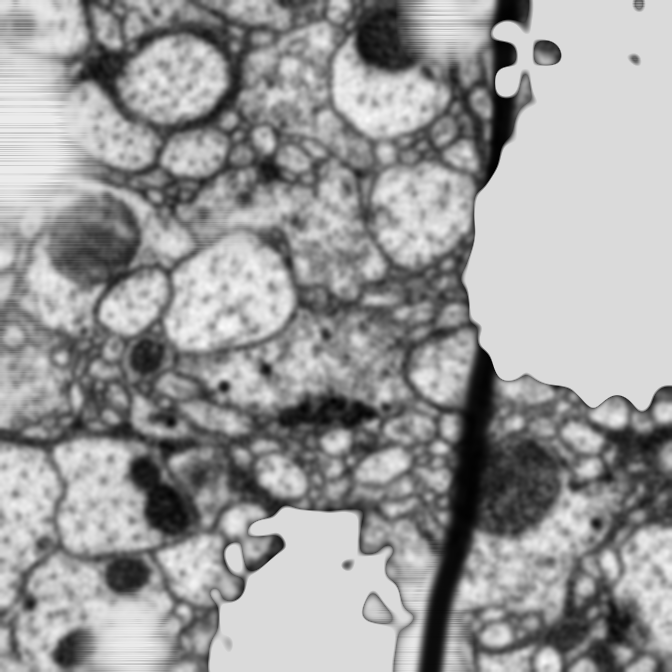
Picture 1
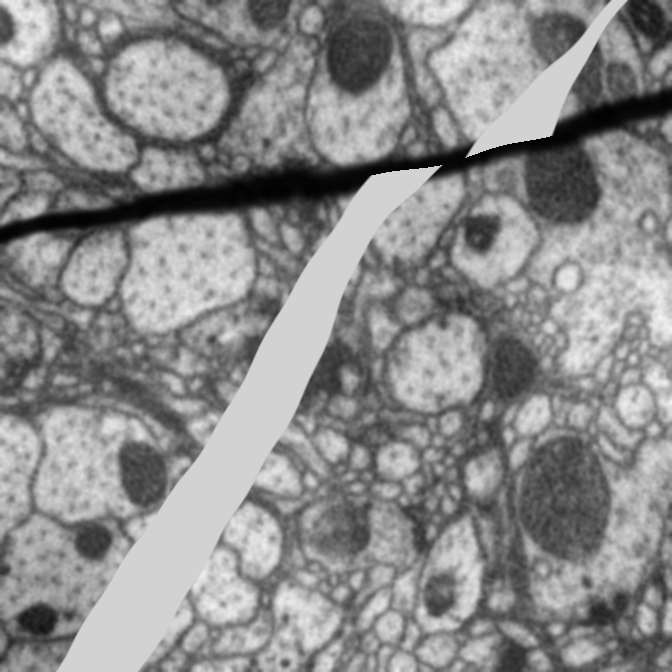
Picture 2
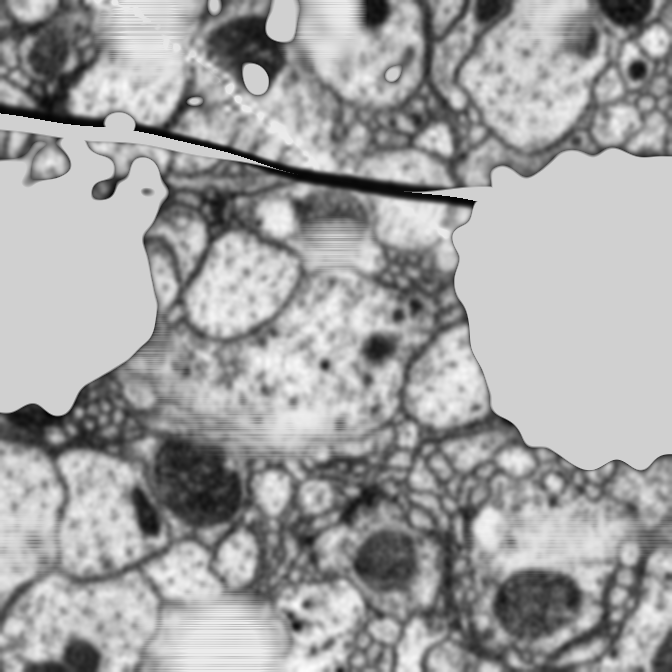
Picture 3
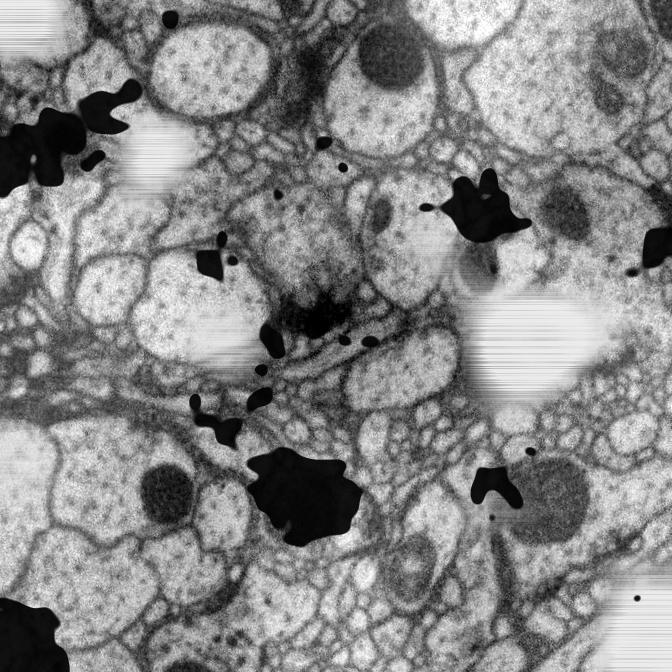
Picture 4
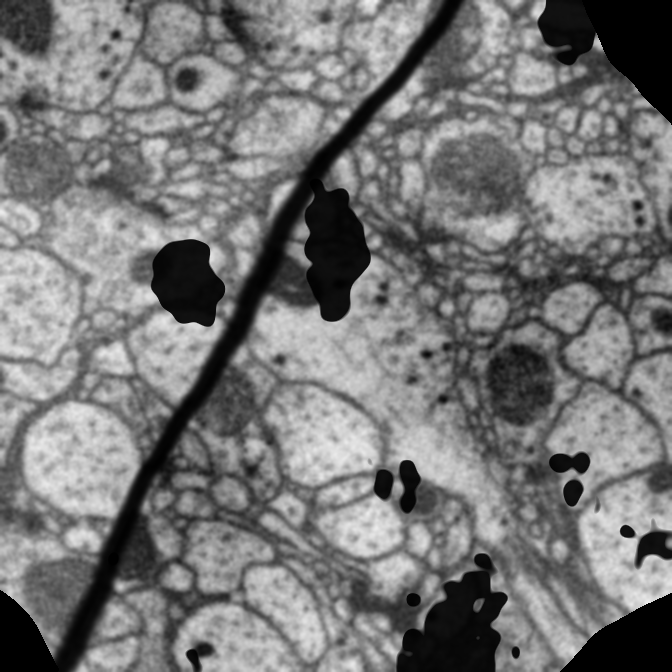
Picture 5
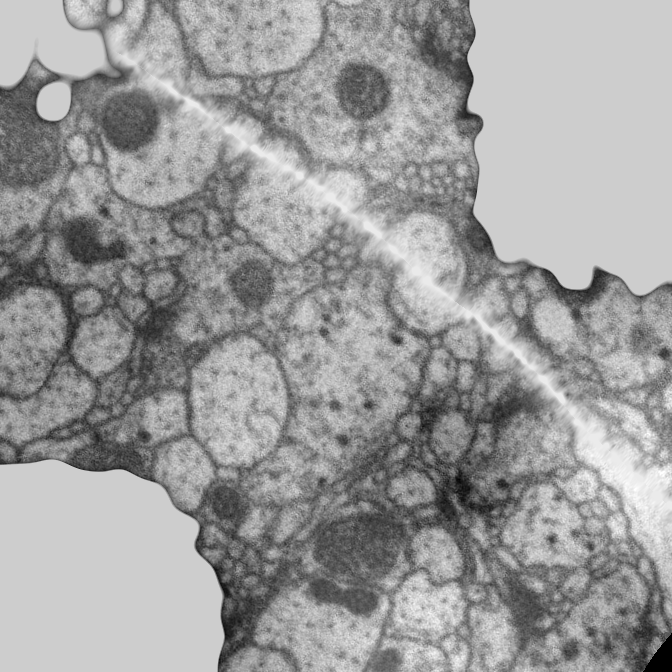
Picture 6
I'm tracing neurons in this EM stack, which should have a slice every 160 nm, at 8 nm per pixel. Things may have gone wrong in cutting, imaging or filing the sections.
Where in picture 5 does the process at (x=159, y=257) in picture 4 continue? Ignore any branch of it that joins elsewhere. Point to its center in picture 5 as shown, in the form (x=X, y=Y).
(x=320, y=435)

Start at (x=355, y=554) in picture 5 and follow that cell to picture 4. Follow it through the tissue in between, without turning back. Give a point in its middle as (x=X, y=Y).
(x=104, y=295)

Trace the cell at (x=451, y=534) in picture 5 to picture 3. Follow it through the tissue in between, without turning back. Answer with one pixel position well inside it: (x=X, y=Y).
(x=136, y=391)

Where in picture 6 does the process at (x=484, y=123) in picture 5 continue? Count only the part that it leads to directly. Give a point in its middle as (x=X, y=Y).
(x=529, y=442)

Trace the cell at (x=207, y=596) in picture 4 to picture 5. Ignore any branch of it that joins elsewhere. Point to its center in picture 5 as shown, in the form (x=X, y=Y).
(x=600, y=351)

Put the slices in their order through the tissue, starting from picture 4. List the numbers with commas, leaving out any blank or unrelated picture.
4, 2, 1, 6, 3, 5

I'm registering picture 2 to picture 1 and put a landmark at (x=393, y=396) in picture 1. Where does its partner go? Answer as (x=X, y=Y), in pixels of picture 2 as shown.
(x=390, y=398)

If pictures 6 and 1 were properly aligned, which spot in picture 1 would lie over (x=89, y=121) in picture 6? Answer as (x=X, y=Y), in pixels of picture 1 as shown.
(x=367, y=0)

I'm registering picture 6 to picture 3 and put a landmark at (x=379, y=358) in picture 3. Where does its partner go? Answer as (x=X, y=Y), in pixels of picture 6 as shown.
(x=380, y=325)

